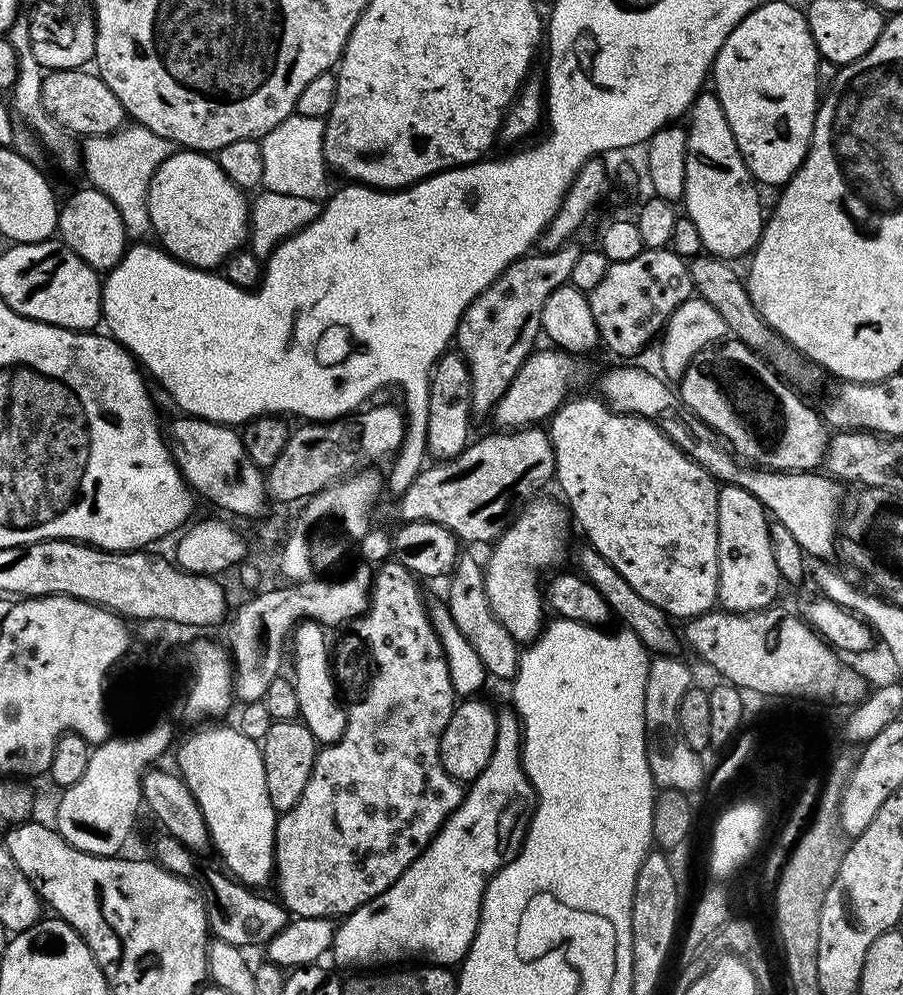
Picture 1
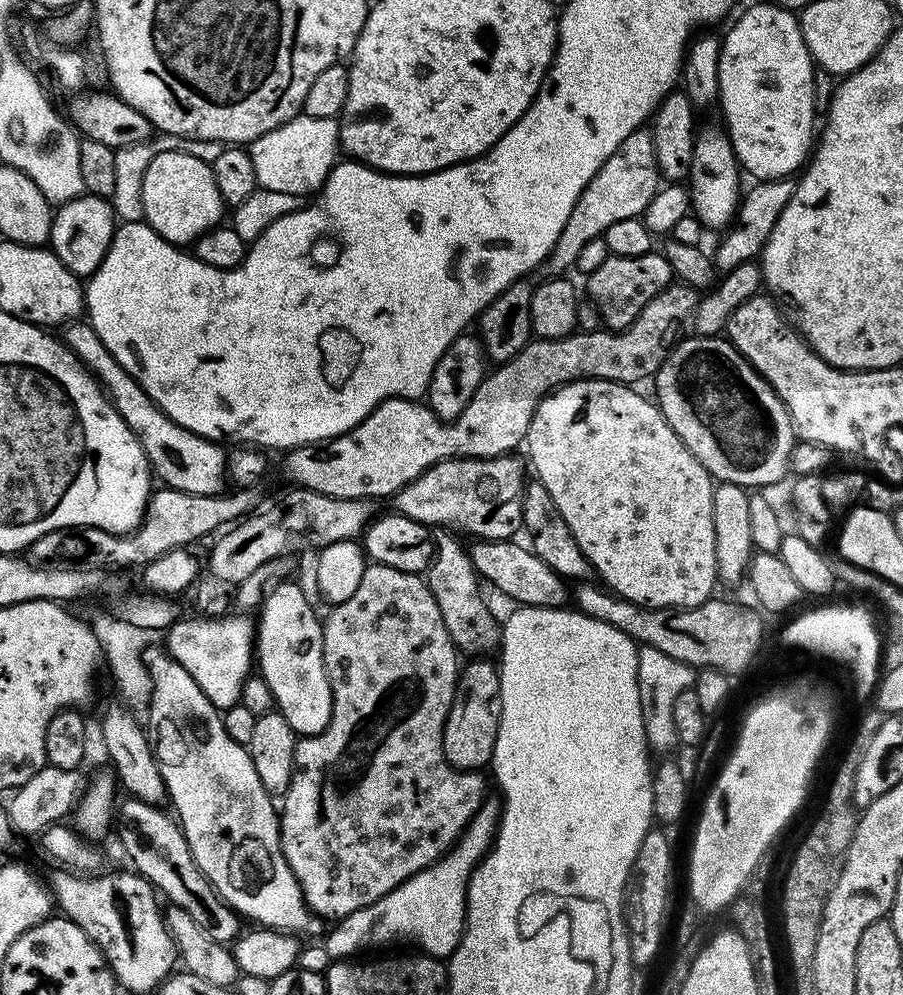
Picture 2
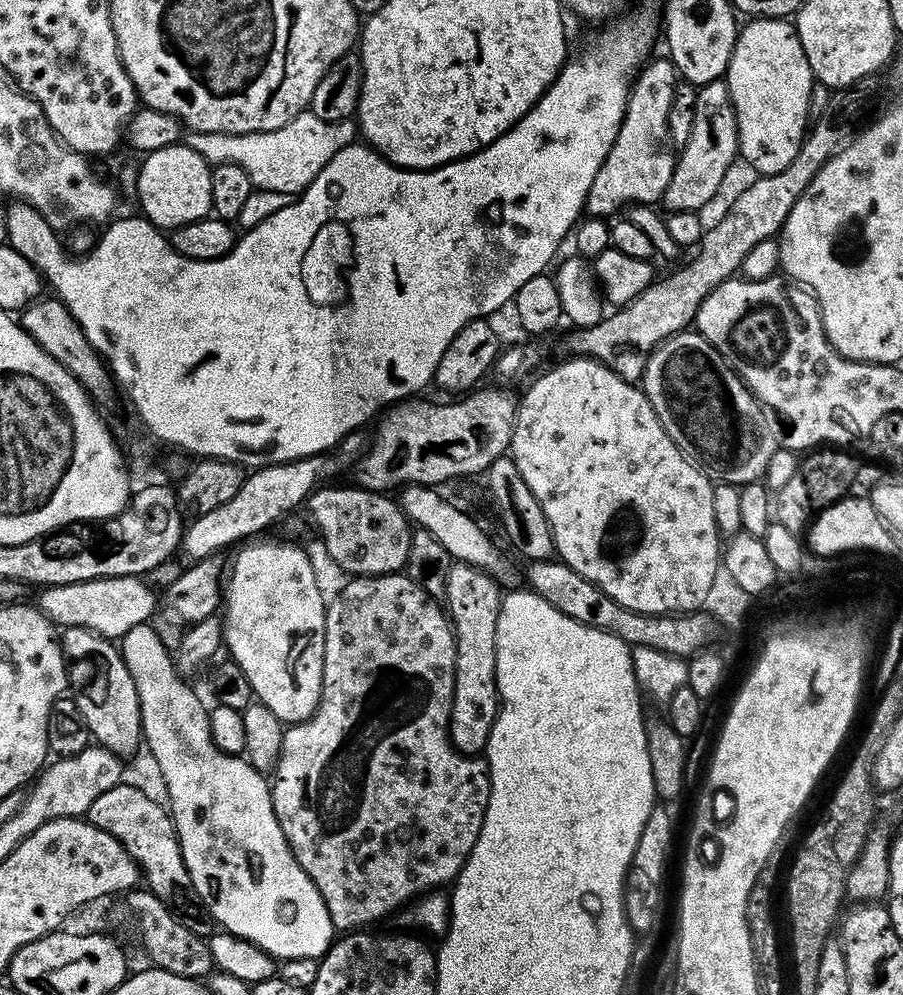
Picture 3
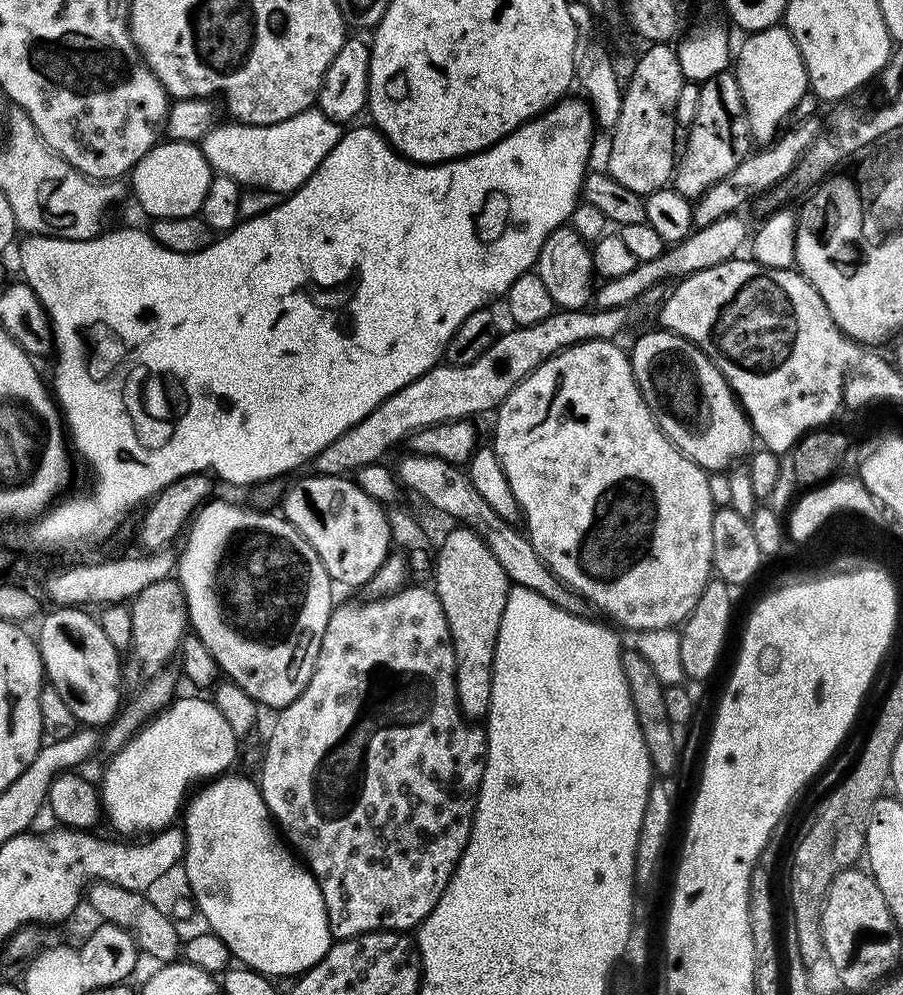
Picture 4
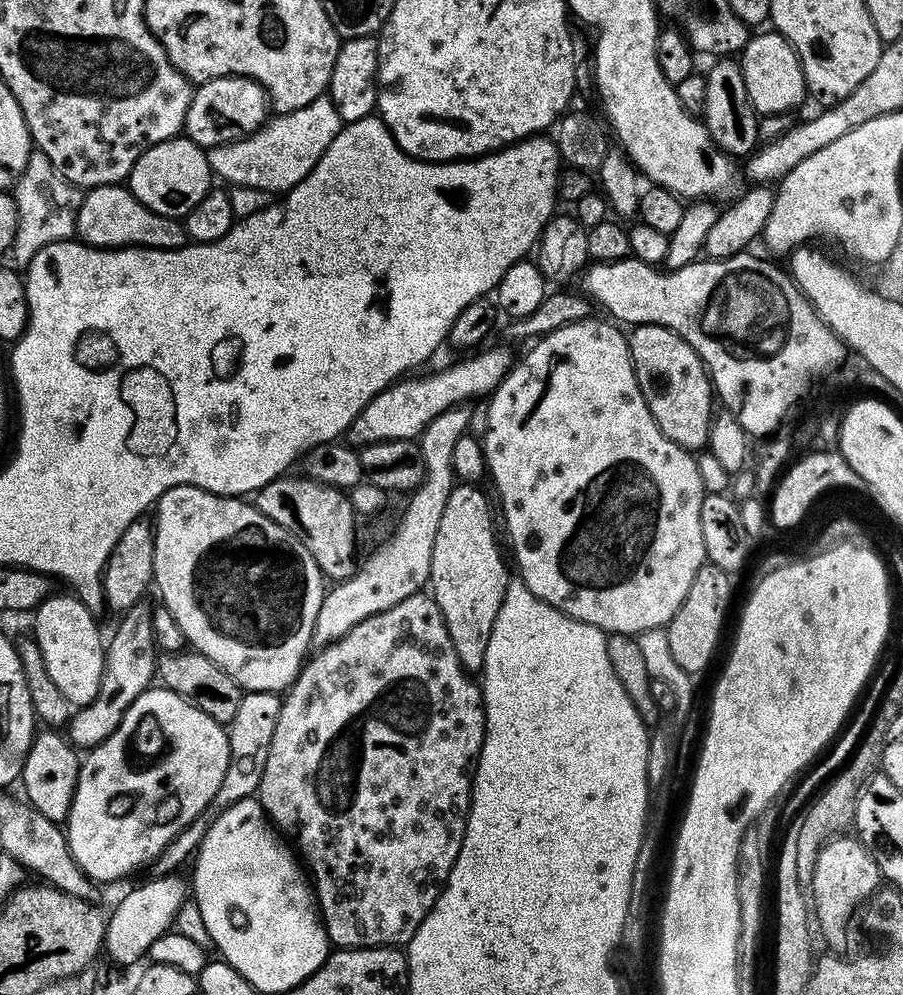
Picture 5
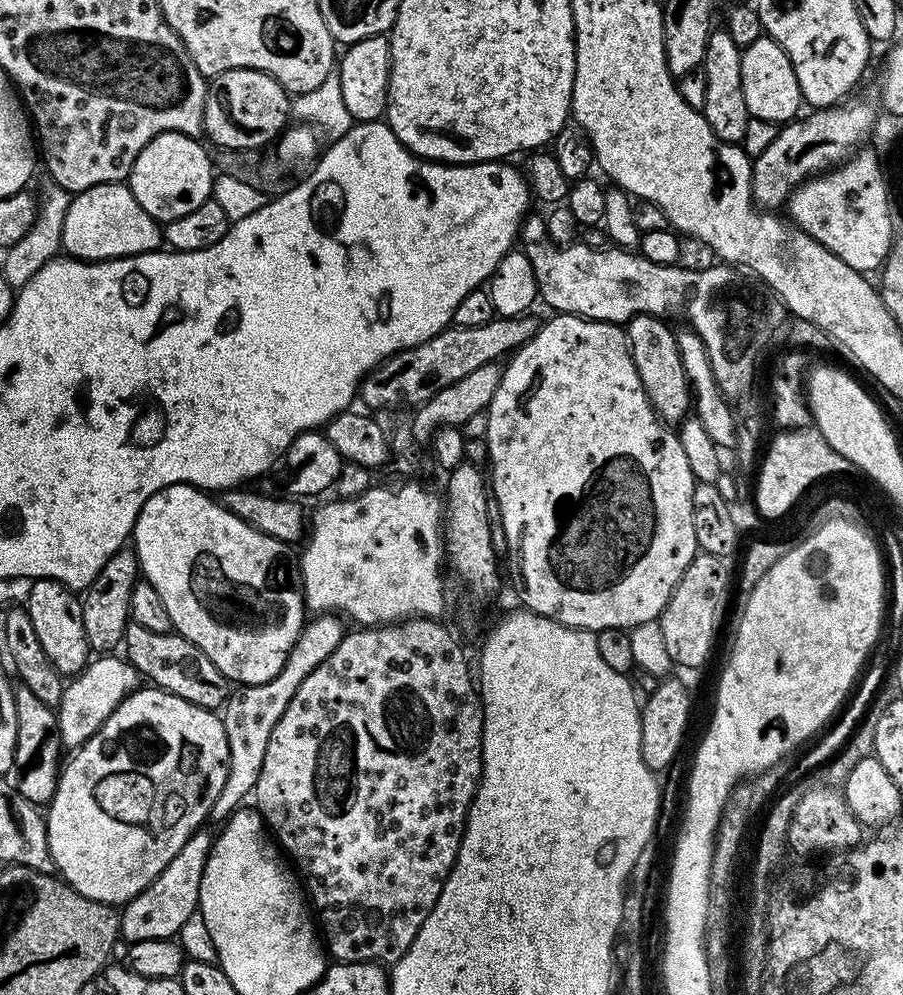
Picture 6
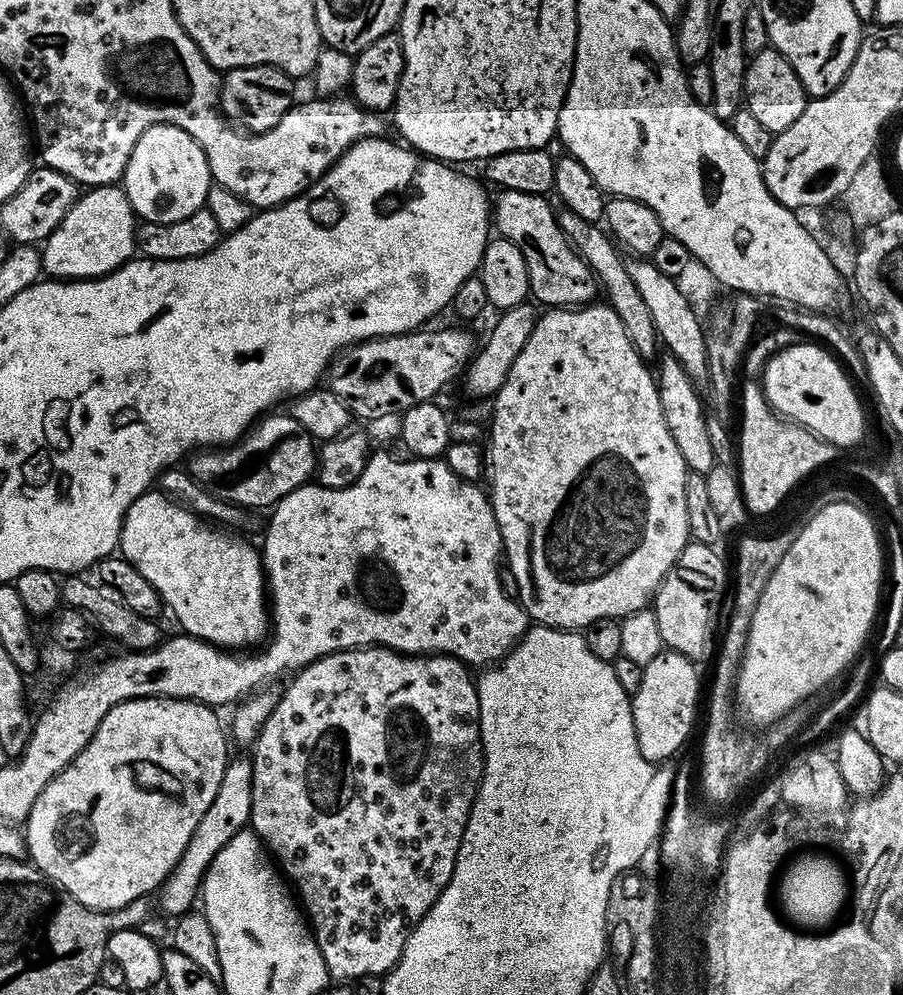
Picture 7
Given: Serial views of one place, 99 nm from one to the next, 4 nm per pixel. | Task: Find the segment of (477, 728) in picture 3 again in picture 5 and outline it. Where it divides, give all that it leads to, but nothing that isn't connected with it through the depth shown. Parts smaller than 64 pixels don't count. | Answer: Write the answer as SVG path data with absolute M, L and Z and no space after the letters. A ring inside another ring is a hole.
M460 482L446 498L446 507L434 534L434 554L430 558L428 575L431 598L438 602L446 630L450 630L450 642L454 642L454 650L469 674L484 671L486 646L490 646L494 618L498 618L510 579L496 532L492 529L492 508L482 489Z

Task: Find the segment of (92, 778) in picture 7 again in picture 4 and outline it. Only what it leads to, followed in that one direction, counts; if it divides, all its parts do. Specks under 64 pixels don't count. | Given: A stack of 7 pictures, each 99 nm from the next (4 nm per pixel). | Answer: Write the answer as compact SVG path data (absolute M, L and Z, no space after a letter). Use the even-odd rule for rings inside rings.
M181 695L172 701L167 708L161 712L157 712L150 720L145 723L144 727L136 733L135 736L129 736L128 741L124 743L124 747L119 749L115 753L116 756L108 765L104 768L104 777L101 778L100 784L98 780L98 795L102 805L103 815L106 820L112 823L112 828L116 832L121 832L121 837L132 838L135 832L148 832L144 834L155 834L171 825L172 820L181 815L182 809L186 804L186 797L189 795L188 792L188 780L200 780L199 782L208 782L213 778L219 778L229 771L228 768L236 760L236 744L238 744L238 737L234 734L234 730L230 730L230 722L226 722L226 718L222 718L222 714L216 708L215 703L211 699L199 700L196 696L184 696Z

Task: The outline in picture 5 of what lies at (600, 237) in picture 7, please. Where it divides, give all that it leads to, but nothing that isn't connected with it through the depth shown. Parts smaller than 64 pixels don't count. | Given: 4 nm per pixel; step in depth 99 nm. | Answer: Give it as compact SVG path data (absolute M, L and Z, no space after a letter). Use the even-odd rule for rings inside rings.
M657 324L635 325L628 336L628 349L642 398L658 422L658 430L678 446L703 449L714 415L714 389L698 353L676 332Z

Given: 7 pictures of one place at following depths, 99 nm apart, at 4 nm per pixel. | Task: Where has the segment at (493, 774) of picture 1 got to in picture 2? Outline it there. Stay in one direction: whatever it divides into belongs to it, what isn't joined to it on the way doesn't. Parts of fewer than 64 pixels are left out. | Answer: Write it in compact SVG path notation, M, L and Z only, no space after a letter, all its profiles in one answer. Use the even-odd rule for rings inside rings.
M485 799L476 811L476 817L460 834L459 840L436 863L423 868L418 874L402 882L390 894L365 908L354 910L346 918L331 925L332 933L325 935L324 948L333 961L359 957L367 948L379 944L392 944L395 940L409 940L417 944L421 953L437 958L447 958L460 944L464 933L464 914L468 911L468 879L476 865L488 855L496 839L501 805Z

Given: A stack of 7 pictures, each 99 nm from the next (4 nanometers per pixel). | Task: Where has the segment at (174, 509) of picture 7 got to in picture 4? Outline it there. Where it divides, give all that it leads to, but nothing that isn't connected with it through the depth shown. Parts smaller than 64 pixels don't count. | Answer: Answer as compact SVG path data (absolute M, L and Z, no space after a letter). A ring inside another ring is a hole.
M209 499L197 508L186 528L184 553L178 556L175 575L184 591L191 631L210 650L217 669L229 681L250 694L257 705L271 710L285 708L310 682L318 662L318 650L332 617L334 585L314 554L314 546L294 530L283 515L272 510L239 508L224 500Z

